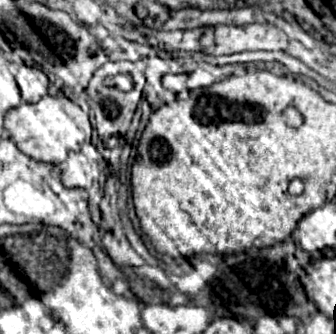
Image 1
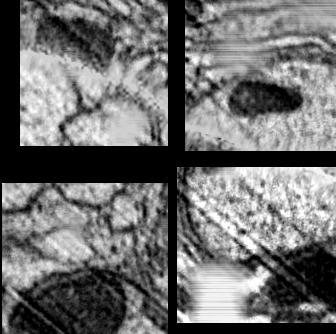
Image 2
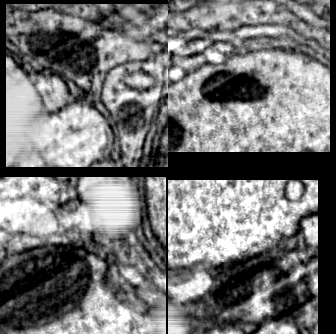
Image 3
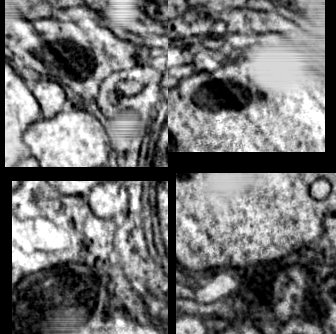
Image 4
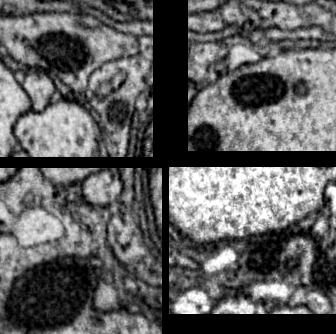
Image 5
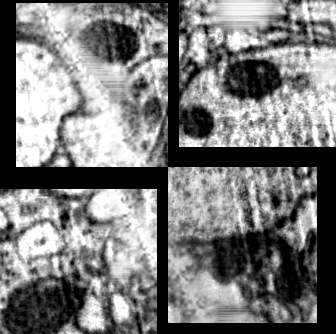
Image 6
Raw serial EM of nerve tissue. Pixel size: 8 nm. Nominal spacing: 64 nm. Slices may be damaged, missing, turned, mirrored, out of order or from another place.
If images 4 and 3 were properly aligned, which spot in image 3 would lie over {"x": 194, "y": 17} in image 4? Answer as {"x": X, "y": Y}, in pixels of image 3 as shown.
{"x": 202, "y": 8}

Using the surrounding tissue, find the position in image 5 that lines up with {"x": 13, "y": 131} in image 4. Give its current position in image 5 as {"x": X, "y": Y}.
{"x": 2, "y": 123}

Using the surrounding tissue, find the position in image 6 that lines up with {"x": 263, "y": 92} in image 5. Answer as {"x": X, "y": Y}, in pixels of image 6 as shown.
{"x": 260, "y": 81}

